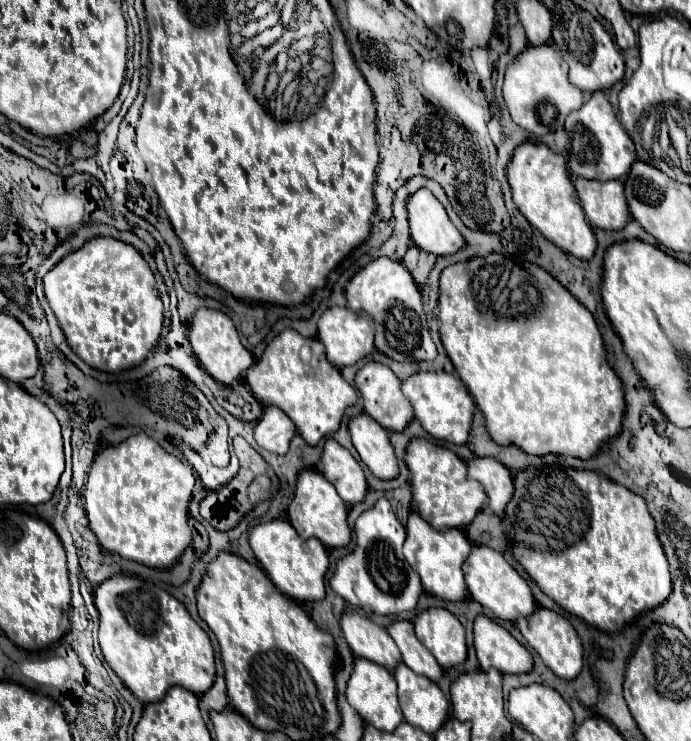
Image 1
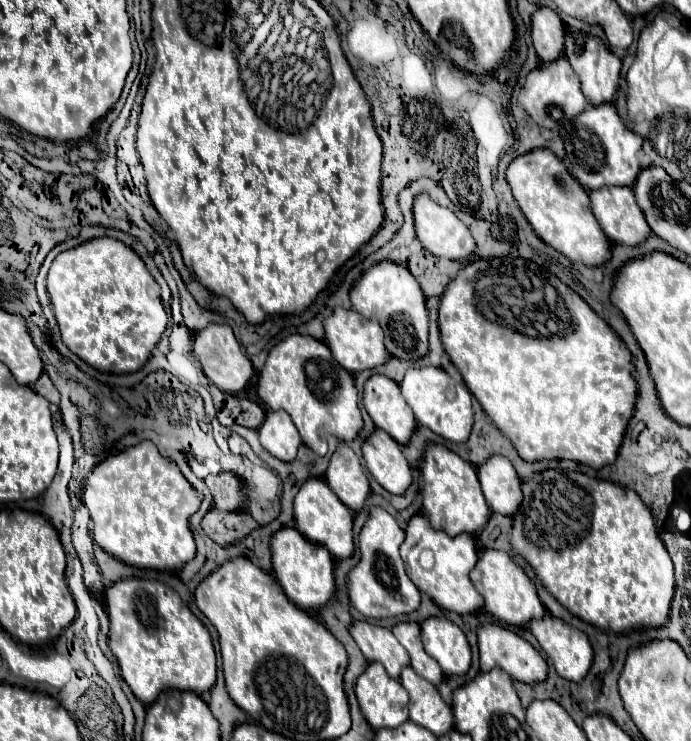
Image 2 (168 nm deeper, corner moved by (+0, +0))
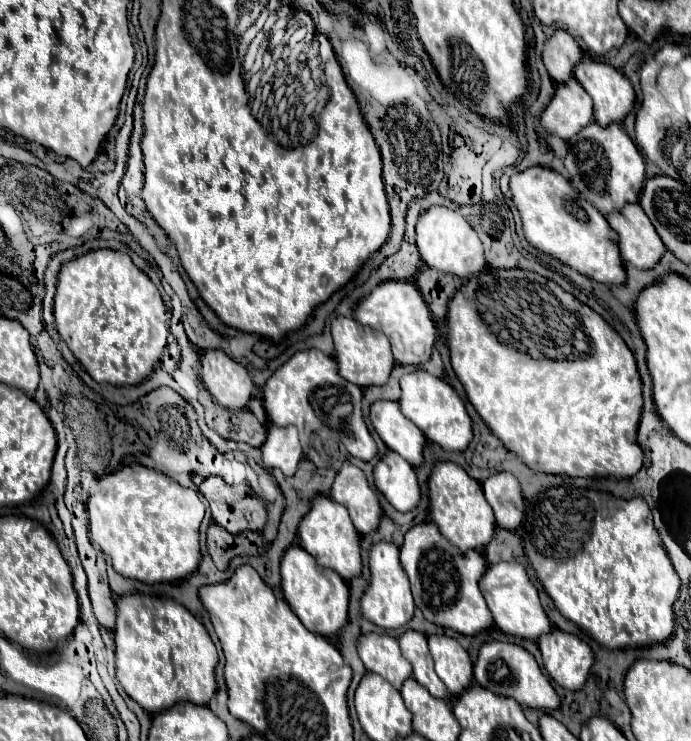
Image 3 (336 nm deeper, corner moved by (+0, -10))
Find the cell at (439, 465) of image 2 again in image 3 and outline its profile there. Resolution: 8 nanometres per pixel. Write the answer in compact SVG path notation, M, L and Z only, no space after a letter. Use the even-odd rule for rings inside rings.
M438 462L428 480L430 488L430 516L432 522L440 528L440 532L460 550L482 550L492 540L496 520L492 508L488 506L480 484L470 478L458 464L454 462Z

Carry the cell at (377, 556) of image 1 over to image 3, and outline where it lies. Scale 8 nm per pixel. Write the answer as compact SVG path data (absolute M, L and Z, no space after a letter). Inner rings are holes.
M378 542L370 550L370 570L372 570L372 580L370 586L366 588L360 606L362 606L362 616L374 622L380 628L398 628L404 626L412 614L414 614L414 600L410 594L408 578L400 566L400 556L398 548L390 542Z

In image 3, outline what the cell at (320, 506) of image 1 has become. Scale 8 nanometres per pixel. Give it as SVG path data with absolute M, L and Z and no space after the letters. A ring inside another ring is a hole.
M316 496L310 512L302 518L300 528L300 546L318 562L318 566L338 572L346 582L362 574L362 556L360 556L360 534L356 532L348 510L326 496Z

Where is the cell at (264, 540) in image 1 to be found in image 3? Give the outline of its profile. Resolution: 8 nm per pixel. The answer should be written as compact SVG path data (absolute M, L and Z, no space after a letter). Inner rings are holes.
M290 546L282 558L280 564L282 572L282 590L284 598L290 604L290 608L298 614L300 622L312 630L314 634L320 634L324 638L336 638L340 630L348 622L348 586L346 582L328 568L320 568L314 558L310 558L308 552L304 552L300 546Z

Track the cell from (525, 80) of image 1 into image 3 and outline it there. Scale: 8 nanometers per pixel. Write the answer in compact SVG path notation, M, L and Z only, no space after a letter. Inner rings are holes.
M572 78L570 82L558 86L550 104L542 112L540 124L546 132L568 140L572 138L572 134L578 134L592 120L592 98L576 82L576 78Z

